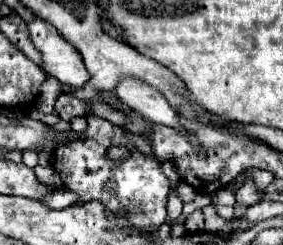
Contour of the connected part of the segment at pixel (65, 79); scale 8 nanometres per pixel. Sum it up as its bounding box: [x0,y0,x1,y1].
[27,19,89,89]

